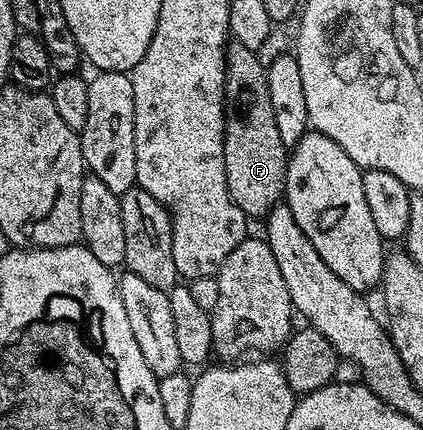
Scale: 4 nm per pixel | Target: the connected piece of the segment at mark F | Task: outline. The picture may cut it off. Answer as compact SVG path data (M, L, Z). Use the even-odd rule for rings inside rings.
M235 41L226 46L223 160L231 200L235 200L249 220L264 219L282 201L285 192L287 148L283 140L279 140L279 128L275 125L275 108L271 108L271 92L267 92L266 69L258 51L243 48L243 44Z

